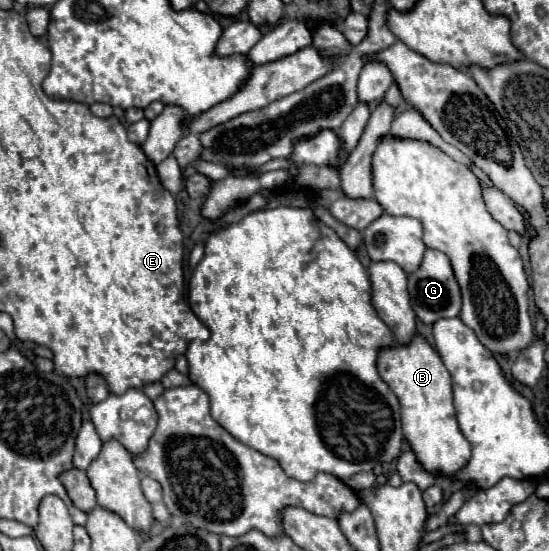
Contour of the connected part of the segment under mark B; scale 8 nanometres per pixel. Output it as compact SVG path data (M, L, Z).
M414 335L406 345L380 349L378 373L394 391L402 411L402 431L418 461L430 473L448 475L464 467L472 455L472 447L460 433L452 403L452 379L436 349L422 337Z

